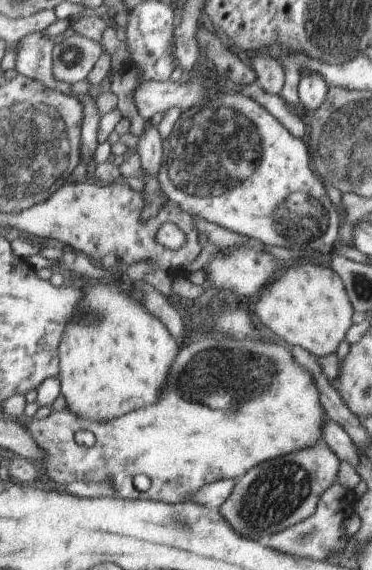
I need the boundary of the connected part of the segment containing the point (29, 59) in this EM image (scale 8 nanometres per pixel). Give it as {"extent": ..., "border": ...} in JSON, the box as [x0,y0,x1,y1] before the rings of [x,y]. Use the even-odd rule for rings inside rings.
{"extent":[16,33,73,95],"border":[[[35,33],[26,36],[18,46],[18,59],[16,70],[19,74],[25,74],[26,77],[33,78],[34,81],[45,83],[51,90],[58,90],[66,95],[73,94],[71,83],[61,82],[54,75],[53,51],[55,42],[53,37],[45,38],[45,34]]]}

